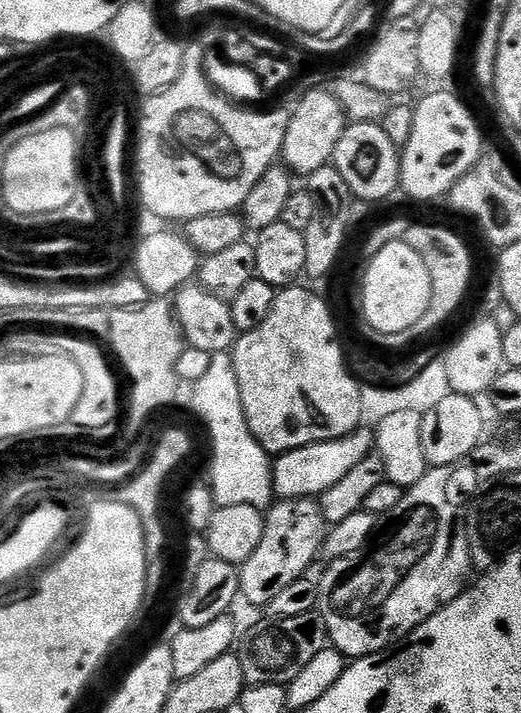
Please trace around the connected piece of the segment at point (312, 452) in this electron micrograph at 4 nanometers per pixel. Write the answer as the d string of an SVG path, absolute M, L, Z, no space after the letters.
M361 426L356 431L337 440L323 440L307 444L289 452L279 453L272 465L272 491L280 500L307 500L318 498L330 486L342 482L356 466L374 452L374 432Z

